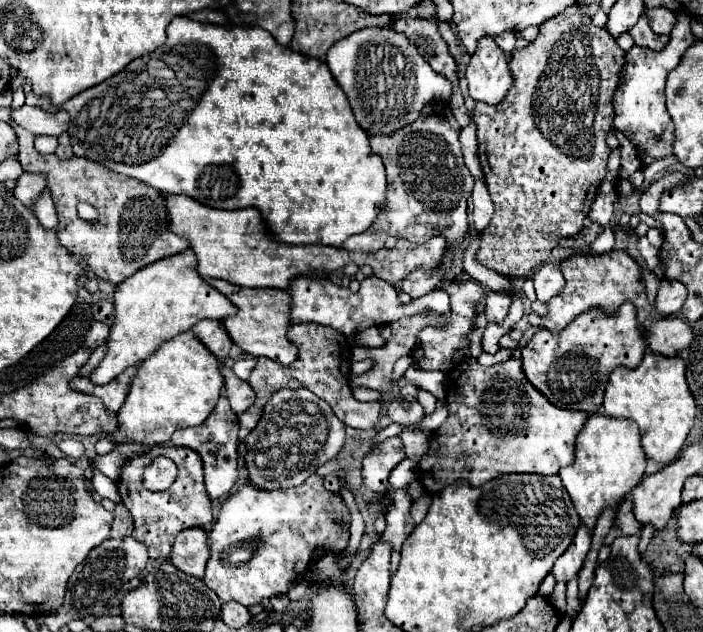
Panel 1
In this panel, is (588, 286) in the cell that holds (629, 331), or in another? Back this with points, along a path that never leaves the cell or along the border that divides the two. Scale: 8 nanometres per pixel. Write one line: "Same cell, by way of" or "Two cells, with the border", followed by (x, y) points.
Two cells, with the border (578, 316), (588, 312), (588, 310), (601, 310), (604, 314), (611, 316), (619, 311), (622, 304), (631, 302), (635, 306), (636, 316), (641, 324)

